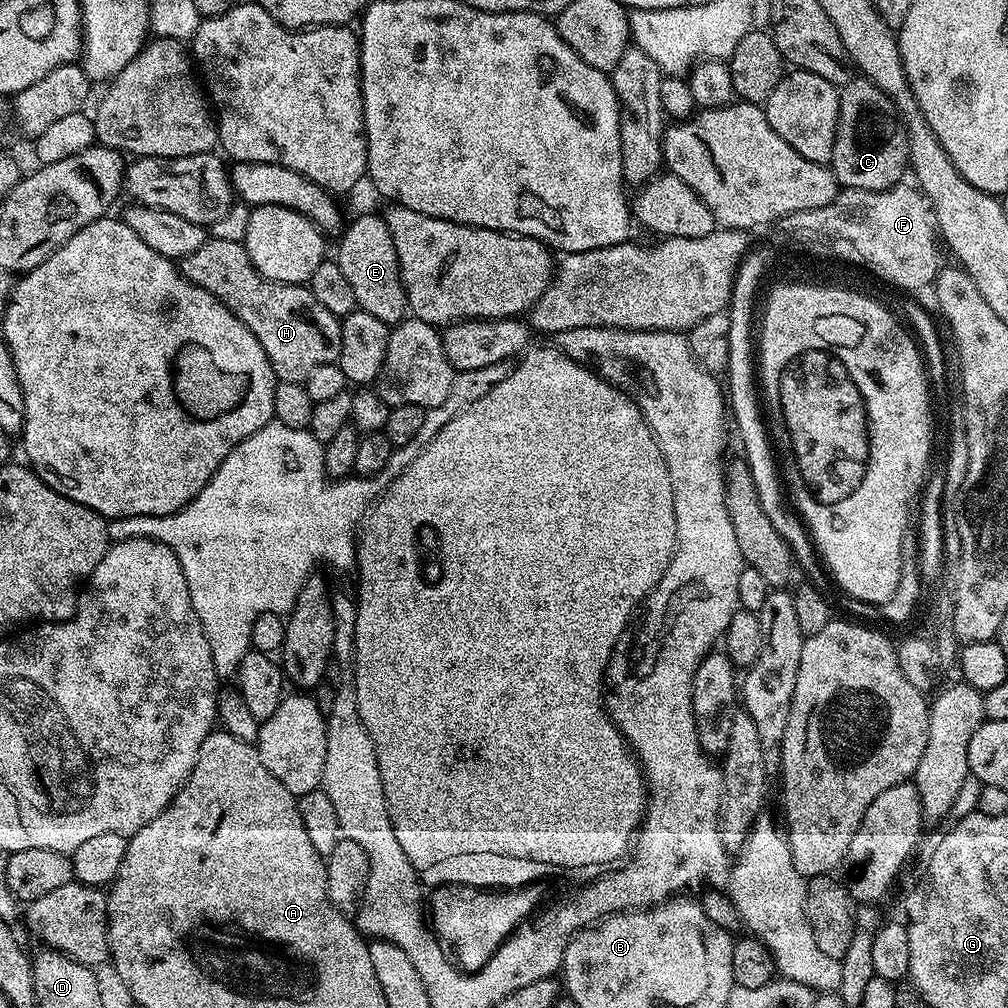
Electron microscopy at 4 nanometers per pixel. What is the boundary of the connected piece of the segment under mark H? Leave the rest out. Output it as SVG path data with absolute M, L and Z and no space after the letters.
M215 238L205 239L204 244L198 246L198 250L194 250L194 254L186 254L186 258L179 260L178 267L190 283L202 286L202 290L214 294L214 298L226 305L248 327L250 334L258 338L258 346L266 350L266 358L277 381L289 380L298 384L307 378L310 370L339 361L342 344L341 317L330 314L330 310L320 305L318 298L314 298L312 291L305 285L283 284L277 280L266 279L250 262L243 243Z

